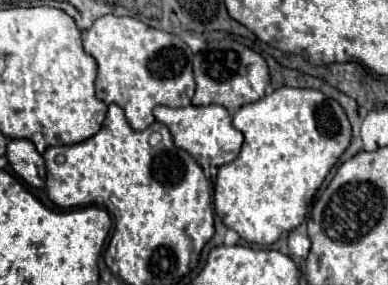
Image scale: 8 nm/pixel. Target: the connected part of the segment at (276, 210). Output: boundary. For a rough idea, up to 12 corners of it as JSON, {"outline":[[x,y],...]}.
{"outline":[[282,86],[234,114],[215,214],[270,246],[350,144],[342,106]]}

